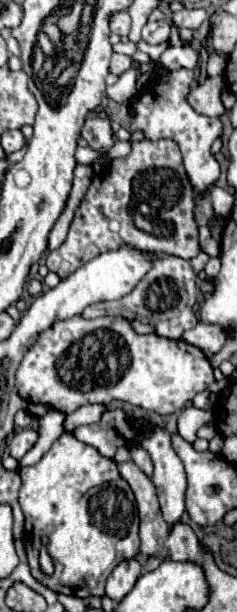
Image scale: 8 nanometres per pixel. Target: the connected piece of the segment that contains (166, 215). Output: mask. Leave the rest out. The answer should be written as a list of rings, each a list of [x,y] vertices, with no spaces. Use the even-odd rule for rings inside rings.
[[[169,139],[133,141],[127,157],[113,159],[101,175],[93,177],[85,199],[75,211],[65,243],[47,255],[45,265],[65,279],[93,257],[123,245],[131,245],[141,253],[167,253],[187,261],[201,251],[195,223],[195,191],[185,173],[181,151]],[[131,195],[135,213],[131,213]],[[137,215],[143,217],[145,227],[137,225]]]

